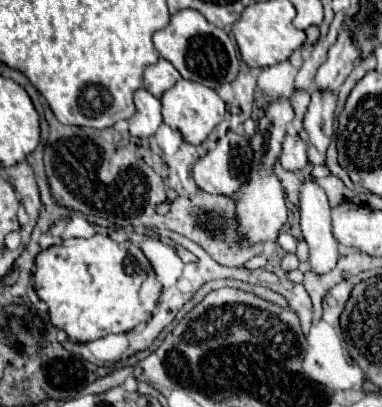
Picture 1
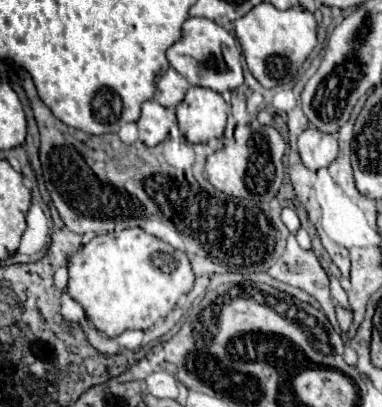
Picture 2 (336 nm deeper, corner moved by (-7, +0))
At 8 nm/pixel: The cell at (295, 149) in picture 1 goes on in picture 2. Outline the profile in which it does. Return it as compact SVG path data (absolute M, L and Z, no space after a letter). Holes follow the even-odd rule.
M310 126L298 136L298 152L306 168L326 168L336 158L338 140L334 134L316 132L316 128Z

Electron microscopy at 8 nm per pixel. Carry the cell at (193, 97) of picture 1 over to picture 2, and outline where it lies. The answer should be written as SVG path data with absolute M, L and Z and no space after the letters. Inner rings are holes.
M192 86L186 98L176 106L178 128L186 140L194 144L220 138L226 128L226 106L218 92Z

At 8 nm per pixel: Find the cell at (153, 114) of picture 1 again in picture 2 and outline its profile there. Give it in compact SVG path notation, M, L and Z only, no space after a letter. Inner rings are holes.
M148 100L142 104L142 116L136 124L140 130L140 140L146 146L156 146L168 136L168 130L176 124L176 114L172 108L164 108L156 100Z

